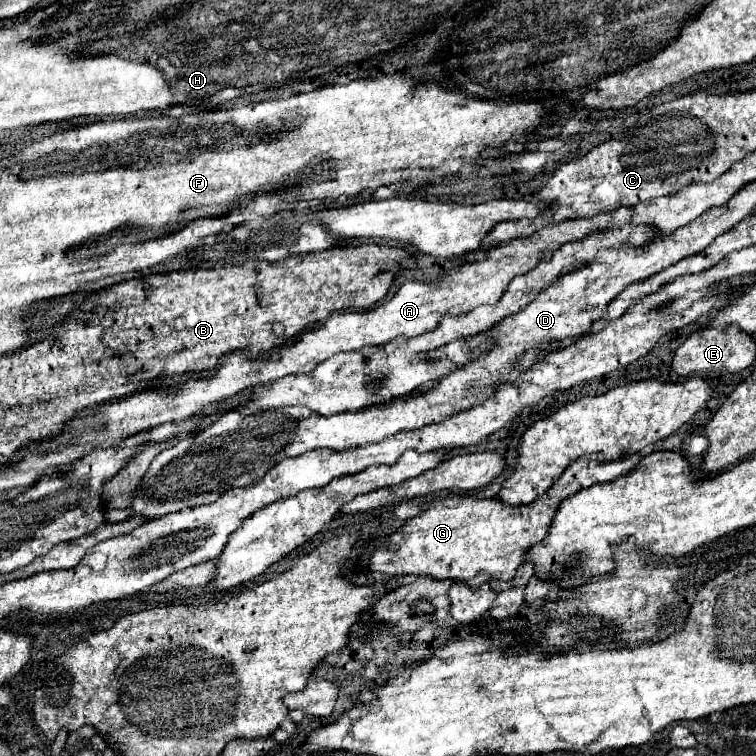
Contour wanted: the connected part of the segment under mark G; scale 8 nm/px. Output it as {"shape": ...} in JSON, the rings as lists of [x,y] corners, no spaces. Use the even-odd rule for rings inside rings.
{"shape":[[[639,453],[611,463],[577,459],[547,489],[543,497],[519,507],[511,507],[495,499],[475,499],[473,495],[447,495],[443,499],[435,499],[417,517],[407,519],[399,531],[385,537],[385,543],[379,545],[371,555],[369,571],[387,573],[391,577],[417,575],[461,581],[471,589],[489,579],[513,579],[515,569],[525,563],[527,547],[539,543],[547,535],[547,527],[551,525],[555,507],[561,503],[561,499],[595,483],[617,479],[619,475],[631,471],[639,459]]]}

